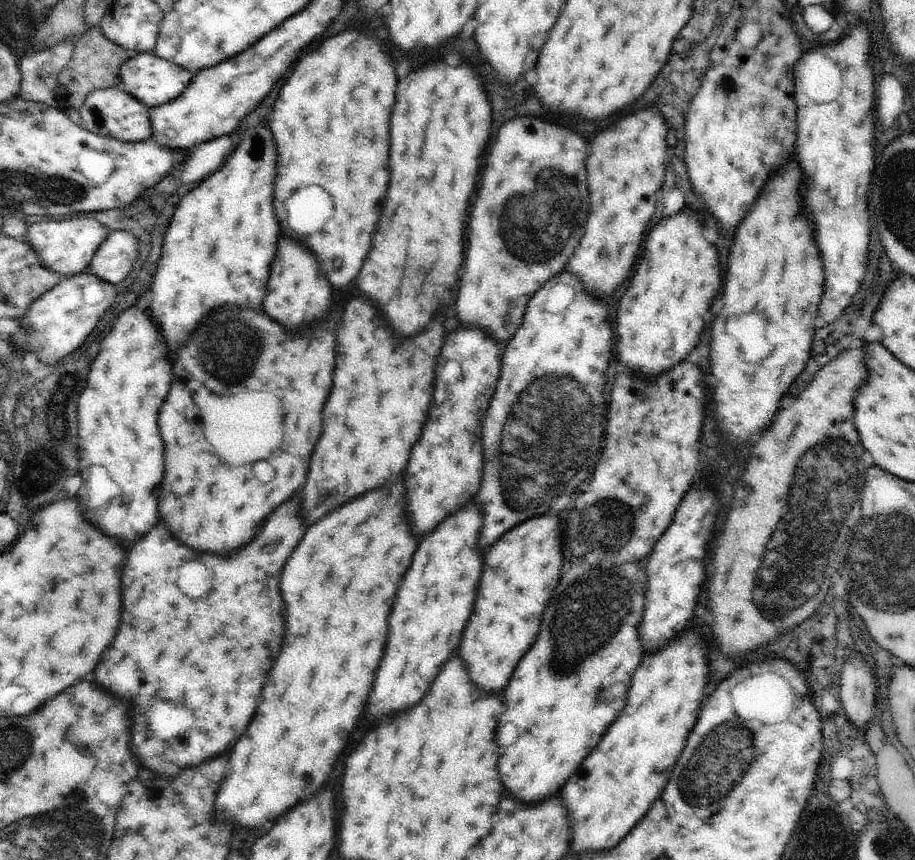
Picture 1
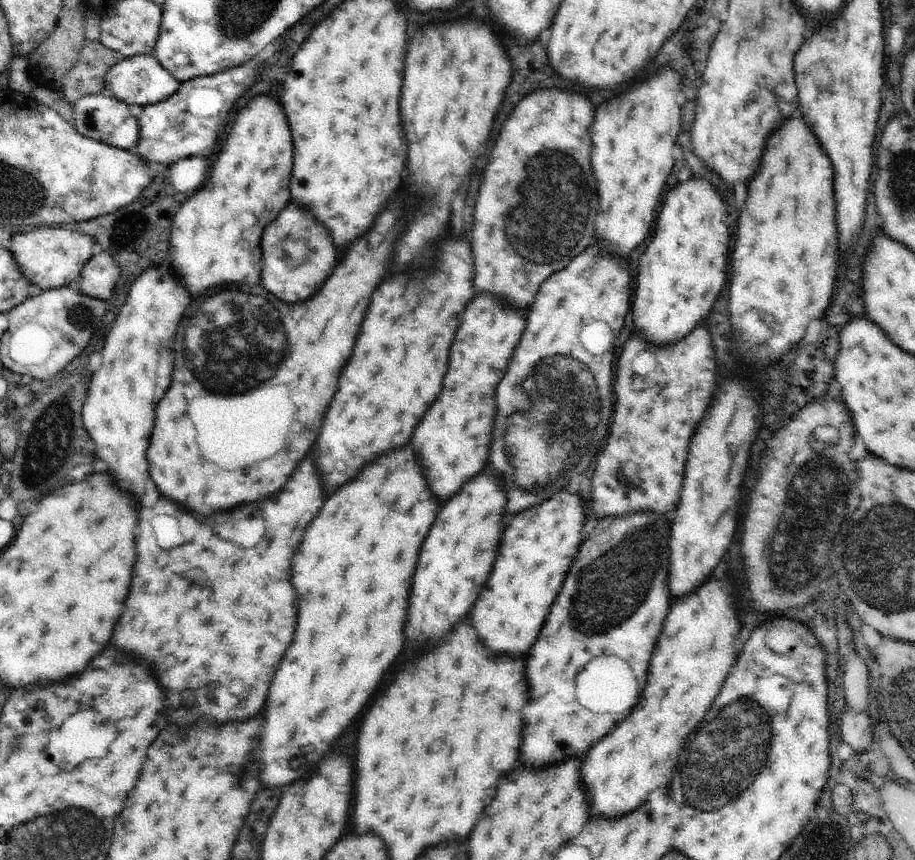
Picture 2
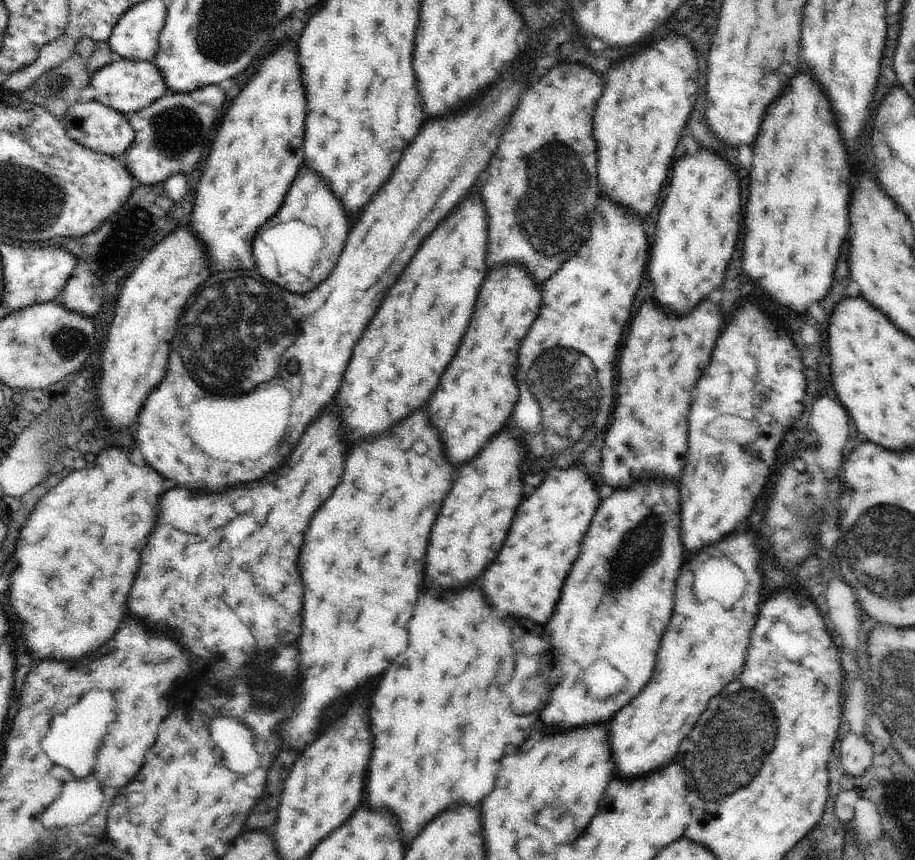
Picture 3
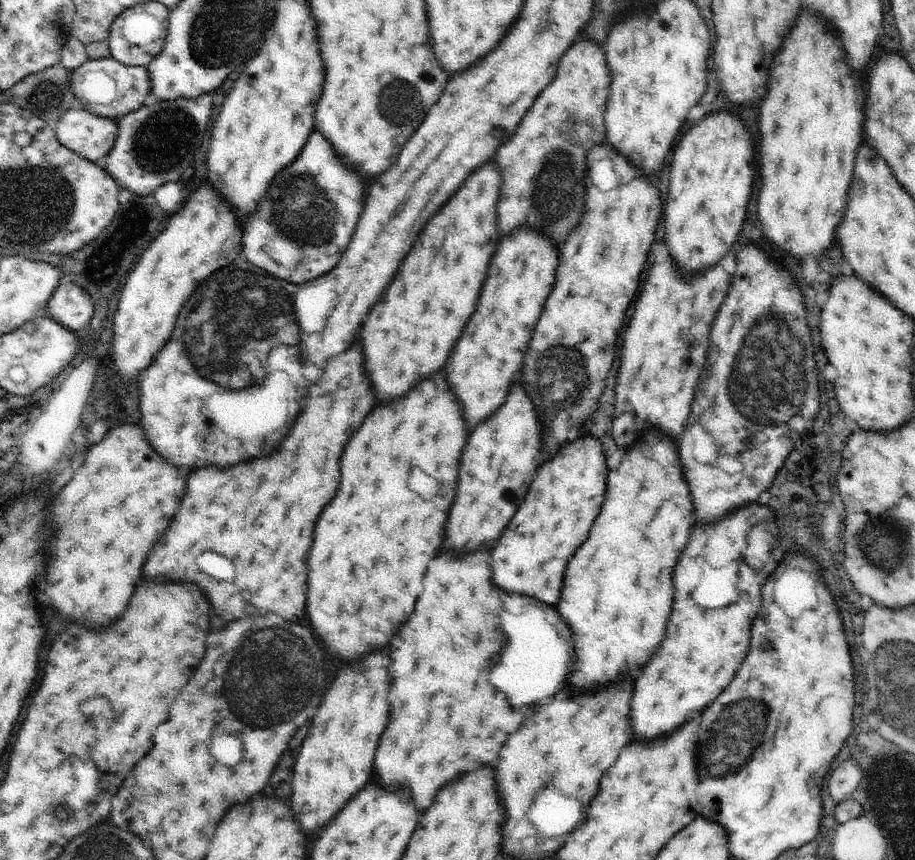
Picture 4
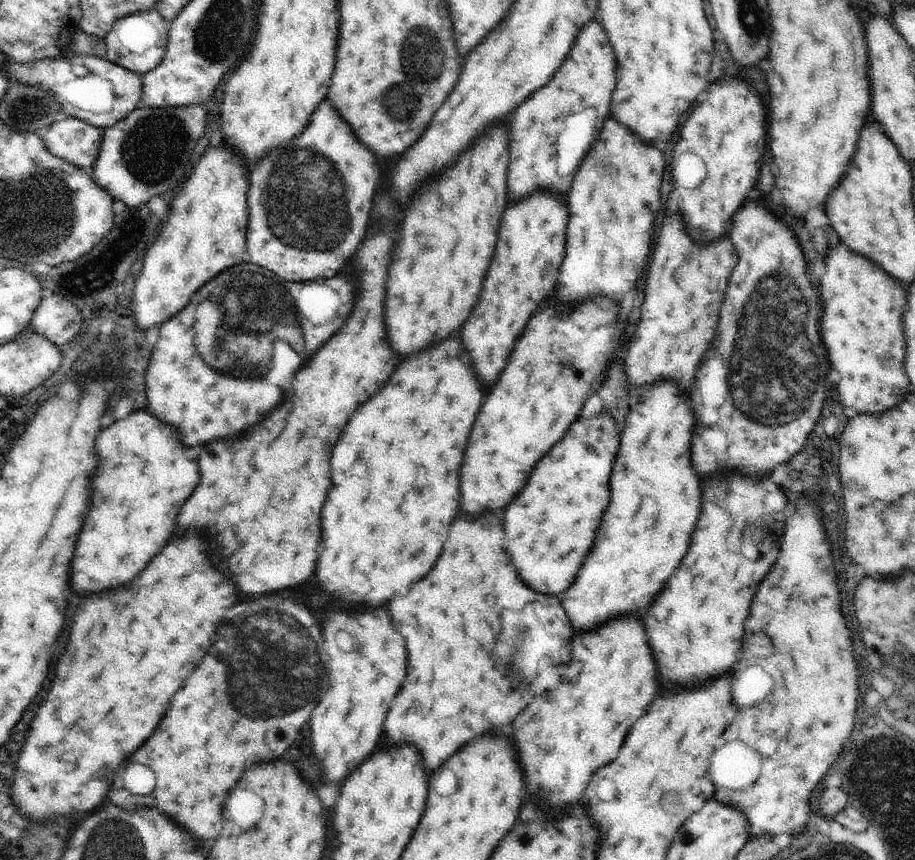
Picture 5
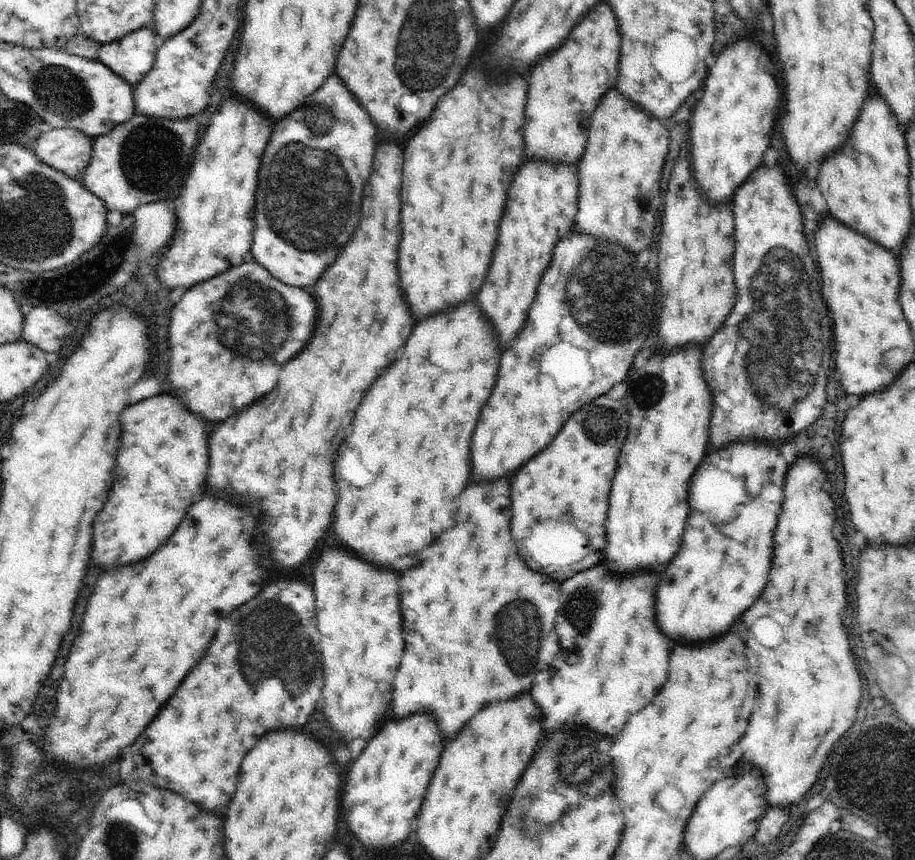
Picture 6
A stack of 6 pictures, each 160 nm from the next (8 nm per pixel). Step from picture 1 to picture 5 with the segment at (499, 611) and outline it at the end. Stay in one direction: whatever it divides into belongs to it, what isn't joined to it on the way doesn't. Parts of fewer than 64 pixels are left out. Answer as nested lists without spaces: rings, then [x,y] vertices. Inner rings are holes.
[[[601,411],[590,417],[578,418],[576,422],[572,422],[564,438],[536,464],[536,468],[528,476],[526,486],[506,506],[504,548],[512,556],[520,576],[524,578],[524,582],[528,582],[530,588],[542,594],[560,594],[568,586],[572,586],[572,580],[576,578],[586,552],[590,552],[594,544],[602,514],[610,504],[610,472],[618,446],[620,432],[616,430],[616,422],[608,412]]]

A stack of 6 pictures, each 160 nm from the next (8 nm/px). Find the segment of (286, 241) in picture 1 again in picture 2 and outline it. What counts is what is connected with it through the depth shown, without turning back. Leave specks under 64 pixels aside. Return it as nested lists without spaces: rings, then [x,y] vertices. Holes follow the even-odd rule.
[[[290,202],[280,216],[264,228],[262,232],[262,254],[264,254],[264,268],[262,268],[262,286],[276,294],[276,298],[294,304],[294,302],[302,302],[304,298],[312,298],[312,294],[316,294],[316,290],[330,278],[338,258],[336,258],[336,248],[332,244],[332,236],[328,232],[328,228],[318,222],[312,214],[308,214],[308,210],[304,205],[300,206],[298,202]],[[280,238],[296,238],[302,240],[306,238],[306,246],[312,248],[312,256],[300,264],[298,269],[292,268],[292,260],[290,256],[280,248]]]

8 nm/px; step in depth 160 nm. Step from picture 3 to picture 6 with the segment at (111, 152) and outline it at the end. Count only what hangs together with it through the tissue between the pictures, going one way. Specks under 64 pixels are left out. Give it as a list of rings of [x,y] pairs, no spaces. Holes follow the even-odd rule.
[[[72,127],[50,129],[32,144],[42,162],[70,178],[80,178],[92,156],[93,138]]]

